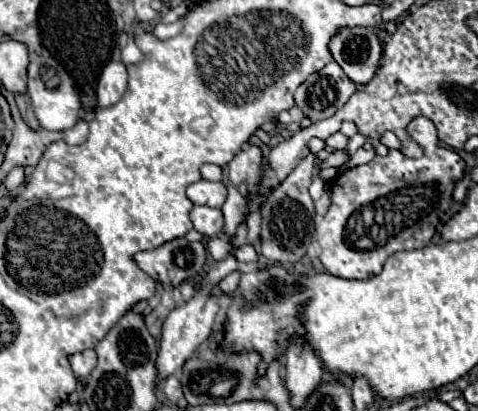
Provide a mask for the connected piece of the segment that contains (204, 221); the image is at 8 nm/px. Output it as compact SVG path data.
M195 205L191 209L191 221L193 221L193 227L205 237L217 237L223 229L223 215L219 209L213 209L213 207Z

